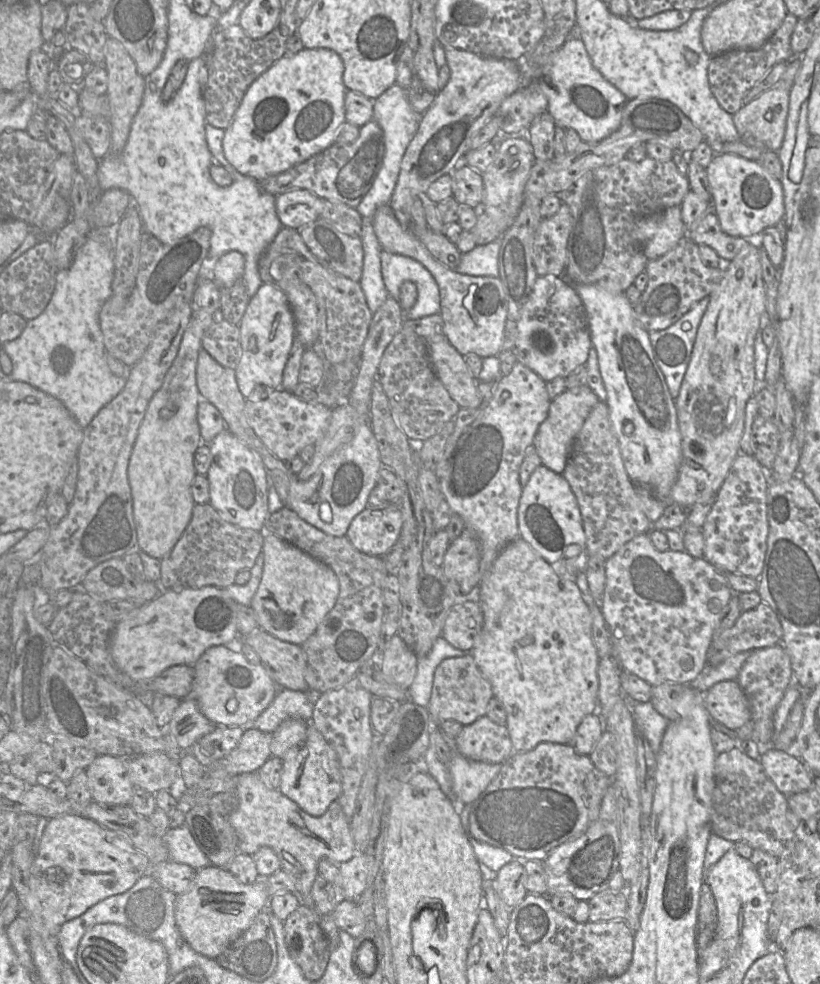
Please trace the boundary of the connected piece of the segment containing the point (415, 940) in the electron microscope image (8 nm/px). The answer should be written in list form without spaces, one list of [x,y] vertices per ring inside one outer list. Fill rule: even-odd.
[[[432,906],[420,911],[412,921],[412,950],[418,956],[425,951],[436,951],[437,940],[440,940],[440,928]]]

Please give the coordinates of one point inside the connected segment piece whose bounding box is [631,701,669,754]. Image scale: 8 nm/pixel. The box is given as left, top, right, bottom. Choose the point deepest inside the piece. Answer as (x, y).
(652, 725)

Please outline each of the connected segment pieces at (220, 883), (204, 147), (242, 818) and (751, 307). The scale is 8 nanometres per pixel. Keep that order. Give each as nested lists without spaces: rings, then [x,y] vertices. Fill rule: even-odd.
[[[210,865],[198,870],[191,887],[183,894],[177,895],[174,906],[176,926],[183,939],[195,952],[216,959],[249,928],[256,916],[267,907],[270,898],[264,880],[244,885],[226,868]]]
[[[201,56],[188,63],[188,71],[186,73],[186,77],[180,89],[177,91],[177,93],[170,101],[164,102],[162,99],[162,90],[168,80],[169,75],[170,74],[168,73],[168,71],[166,71],[166,73],[163,73],[161,77],[158,79],[158,85],[149,86],[148,82],[145,82],[142,103],[131,124],[131,129],[125,148],[120,154],[108,153],[103,159],[99,160],[98,162],[97,177],[99,185],[102,191],[111,188],[117,188],[128,192],[133,199],[133,205],[136,205],[136,207],[139,210],[143,222],[143,230],[151,233],[154,237],[156,237],[159,241],[161,241],[164,244],[172,244],[177,240],[194,232],[199,227],[202,226],[208,227],[211,231],[208,259],[211,260],[212,279],[213,279],[213,266],[215,262],[218,260],[218,258],[227,252],[238,251],[244,256],[245,259],[245,272],[243,275],[243,281],[246,286],[247,294],[249,298],[251,298],[256,294],[260,286],[263,284],[263,281],[261,280],[259,274],[258,261],[261,255],[267,249],[267,247],[274,240],[277,233],[283,227],[276,213],[276,207],[275,207],[276,196],[265,192],[262,189],[261,183],[259,181],[249,176],[241,174],[227,161],[227,159],[224,156],[222,147],[225,130],[215,128],[212,125],[206,123],[205,105],[202,97],[203,89],[208,81],[208,70],[205,58]],[[213,164],[221,165],[232,175],[233,183],[230,186],[220,187],[213,181],[210,175],[210,167]]]
[[[259,771],[239,775],[235,792],[238,807],[228,821],[236,832],[239,853],[252,856],[261,847],[270,847],[278,856],[281,869],[294,880],[294,893],[311,906],[311,889],[318,876],[319,860],[328,858],[335,863],[343,863],[356,854],[350,821],[340,803],[333,801],[322,816],[312,816],[279,790],[271,788]]]
[[[749,241],[732,261],[723,263],[723,277],[709,299],[675,399],[682,463],[670,502],[685,508],[716,496],[740,453],[746,403],[759,386],[755,378],[754,341],[760,317],[766,311],[766,287],[757,241]]]

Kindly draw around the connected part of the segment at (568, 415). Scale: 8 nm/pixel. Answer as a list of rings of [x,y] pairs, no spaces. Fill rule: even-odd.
[[[587,385],[566,389],[551,401],[548,415],[538,427],[533,439],[533,447],[536,449],[543,465],[556,473],[562,474],[577,434],[592,408],[599,401],[598,396]]]

